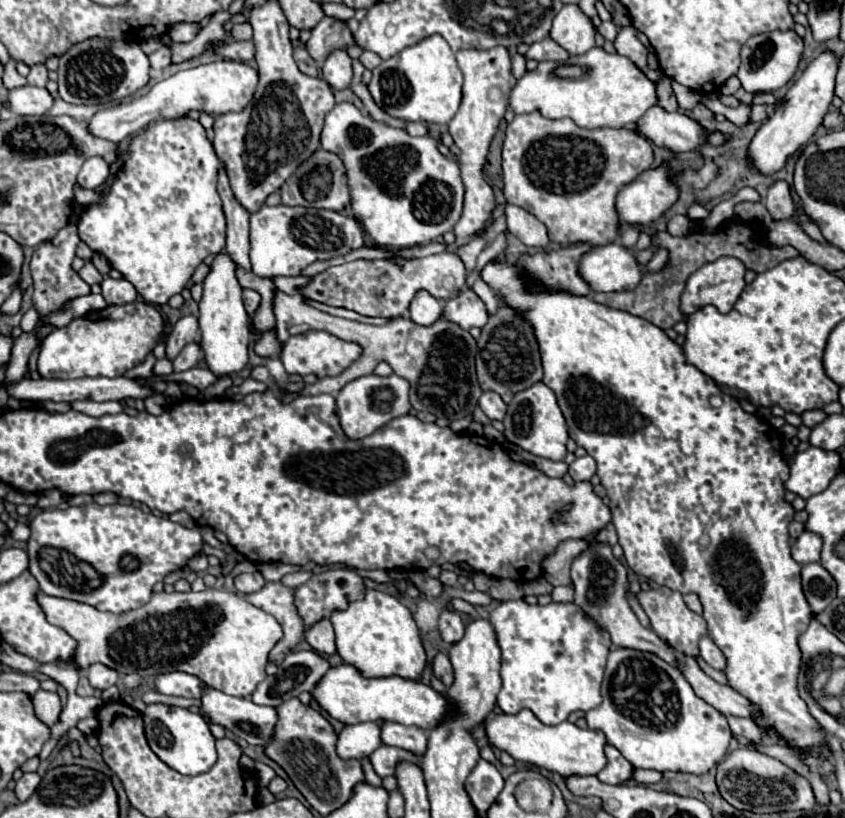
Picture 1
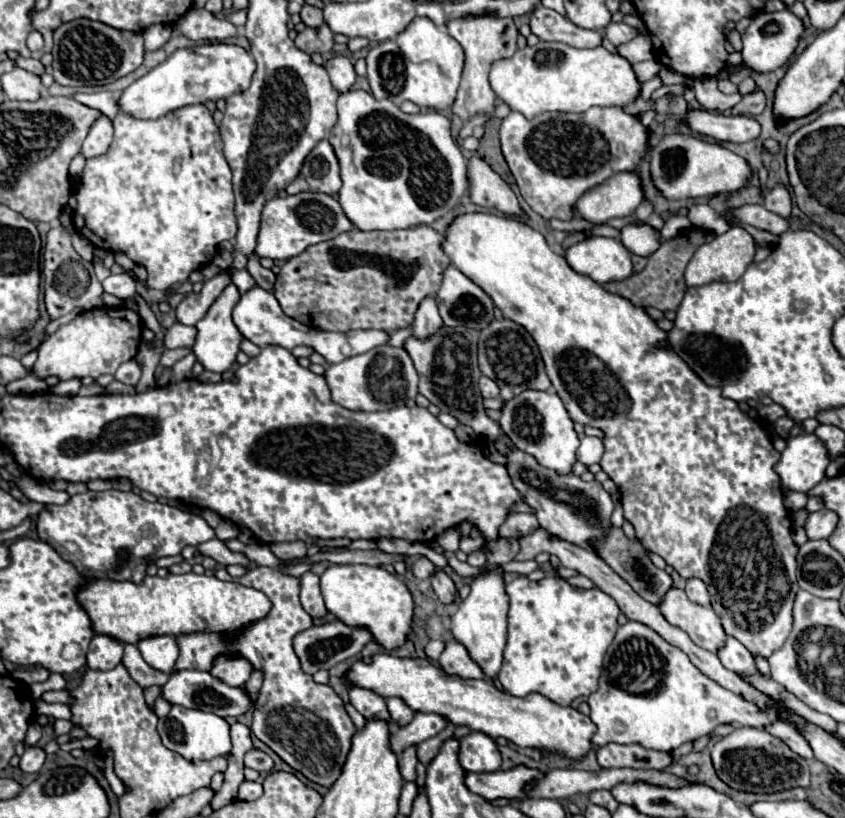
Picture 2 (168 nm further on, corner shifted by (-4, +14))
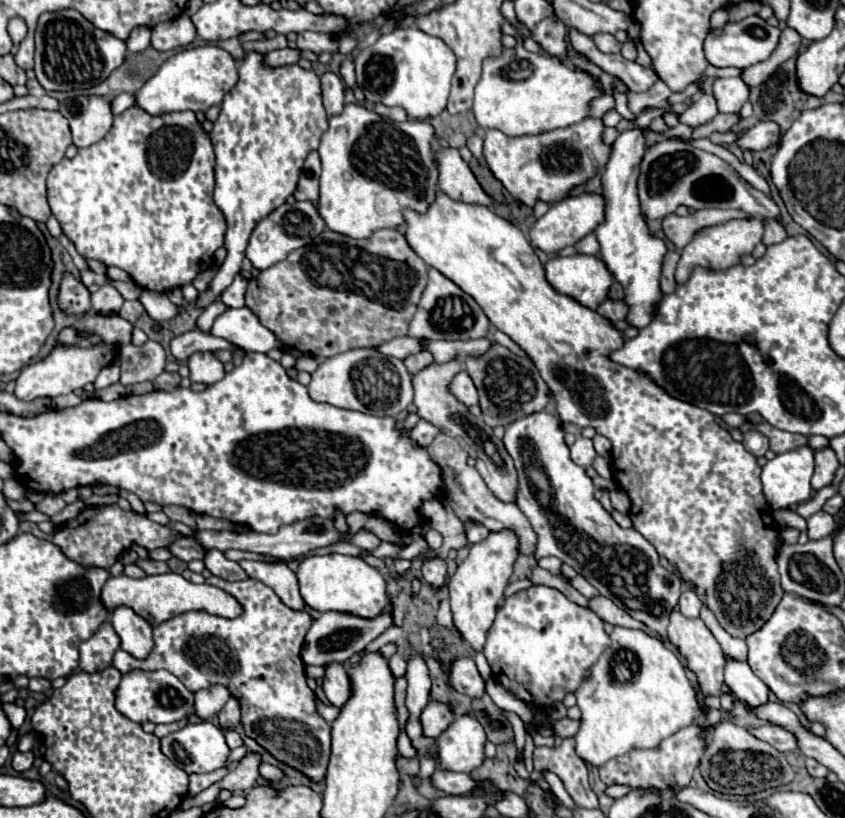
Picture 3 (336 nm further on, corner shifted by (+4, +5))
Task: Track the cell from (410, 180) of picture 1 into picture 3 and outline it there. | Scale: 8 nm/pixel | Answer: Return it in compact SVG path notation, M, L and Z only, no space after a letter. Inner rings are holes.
M350 103L350 105L344 105L344 111L330 117L330 127L328 131L322 135L322 141L320 141L320 147L318 147L318 153L320 153L320 159L322 159L322 175L320 175L320 199L318 199L318 211L322 215L322 219L326 221L328 229L336 231L336 233L342 233L346 237L354 237L354 239L366 239L370 237L370 233L378 231L378 229L390 229L390 227L402 227L406 223L404 219L404 211L406 209L412 209L416 213L426 213L430 209L430 205L434 203L434 197L438 193L438 165L434 161L434 151L432 151L432 139L434 139L434 127L428 123L428 121L404 121L404 123L398 123L398 121L392 121L384 115L378 115L376 111L370 111L362 105L356 105L356 103Z

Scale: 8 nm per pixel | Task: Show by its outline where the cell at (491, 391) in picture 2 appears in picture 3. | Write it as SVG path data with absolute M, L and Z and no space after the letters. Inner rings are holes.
M460 371L454 377L454 381L450 385L450 391L452 391L452 395L456 395L468 407L480 403L478 401L478 391L476 391L476 387L474 387L474 383L472 383L472 379L470 379L470 375L466 371Z

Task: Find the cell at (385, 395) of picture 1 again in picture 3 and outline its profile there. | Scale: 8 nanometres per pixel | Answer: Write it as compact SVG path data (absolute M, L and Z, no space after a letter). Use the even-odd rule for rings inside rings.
M352 349L324 359L312 373L308 391L310 397L318 403L328 403L340 409L360 411L368 415L390 417L396 417L400 411L404 411L414 399L410 373L404 363L394 357L384 357L374 349Z

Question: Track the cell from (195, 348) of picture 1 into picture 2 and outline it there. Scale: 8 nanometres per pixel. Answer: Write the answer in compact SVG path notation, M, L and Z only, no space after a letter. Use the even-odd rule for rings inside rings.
M180 348L180 350L164 350L164 354L162 354L162 358L160 358L160 366L170 368L170 366L174 366L180 358L184 358L188 352L190 352L188 348Z

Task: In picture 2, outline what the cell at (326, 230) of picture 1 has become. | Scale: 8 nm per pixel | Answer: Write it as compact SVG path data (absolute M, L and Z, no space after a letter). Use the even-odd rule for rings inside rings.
M302 192L286 198L272 198L262 210L256 254L272 260L290 260L304 252L310 244L330 240L338 236L338 232L348 232L350 228L354 228L354 224L346 220L346 214L334 196Z

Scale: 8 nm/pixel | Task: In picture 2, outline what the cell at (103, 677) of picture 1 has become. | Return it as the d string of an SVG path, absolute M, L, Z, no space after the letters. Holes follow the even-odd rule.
M96 634L90 640L90 650L88 650L88 666L94 670L110 670L122 660L124 644L112 636L106 634Z

